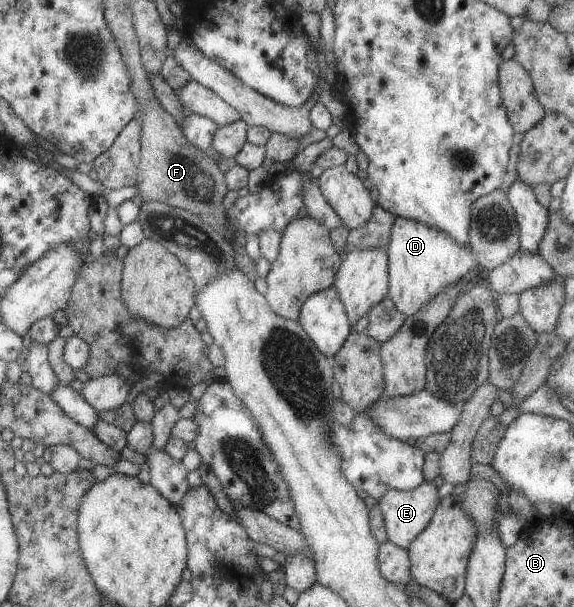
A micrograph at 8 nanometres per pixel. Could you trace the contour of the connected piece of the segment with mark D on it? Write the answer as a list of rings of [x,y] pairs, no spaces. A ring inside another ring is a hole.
[[[395,216],[394,218],[393,224],[391,225],[391,236],[386,248],[388,250],[387,272],[389,275],[387,296],[394,302],[395,308],[400,311],[400,313],[403,313],[405,317],[414,315],[414,313],[416,313],[416,311],[418,311],[435,293],[438,293],[443,287],[446,287],[447,285],[456,284],[460,277],[462,277],[465,273],[468,273],[470,269],[474,269],[474,267],[476,267],[476,265],[478,264],[476,261],[475,253],[471,250],[469,244],[460,245],[450,236],[447,236],[446,233],[440,231],[439,229],[436,229],[435,227],[400,216]]]

